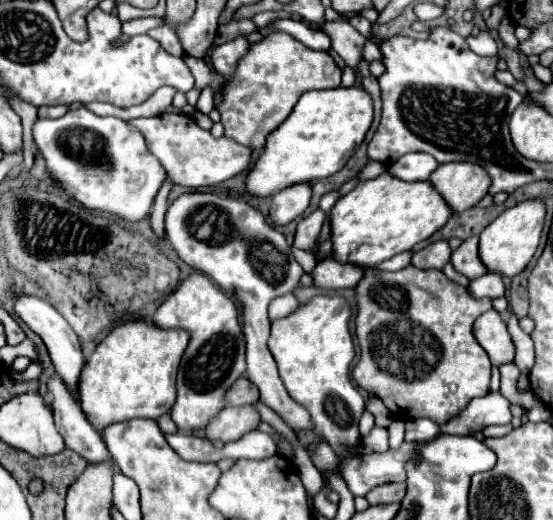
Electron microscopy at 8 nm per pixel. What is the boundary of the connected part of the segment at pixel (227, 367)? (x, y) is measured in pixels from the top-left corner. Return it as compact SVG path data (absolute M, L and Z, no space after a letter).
M192 274L158 306L152 322L160 328L182 328L190 334L190 342L182 356L182 372L178 372L178 398L170 416L184 432L206 426L210 418L224 408L224 392L246 372L244 334L238 324L238 308L234 300L208 276Z

